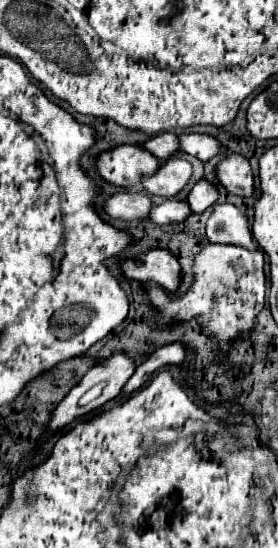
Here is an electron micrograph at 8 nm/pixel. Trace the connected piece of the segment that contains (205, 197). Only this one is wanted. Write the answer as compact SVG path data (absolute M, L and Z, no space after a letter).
M206 179L198 181L190 191L188 191L188 207L192 213L204 213L208 207L214 205L214 201L218 199L218 189L216 185L208 183Z

